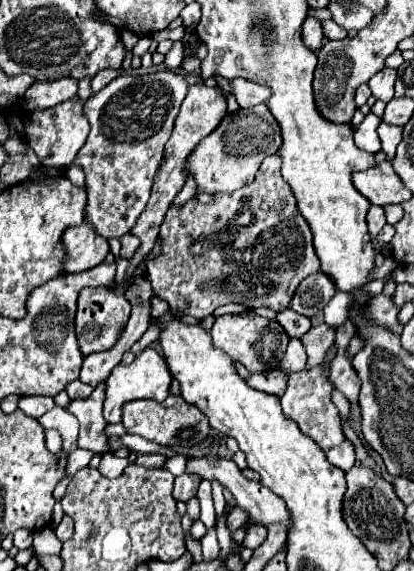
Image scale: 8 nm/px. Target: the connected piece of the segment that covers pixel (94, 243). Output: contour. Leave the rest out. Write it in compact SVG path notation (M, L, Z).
M87 220L79 226L71 226L67 234L63 234L63 242L69 254L67 272L85 272L95 268L109 254L109 242L103 240Z

